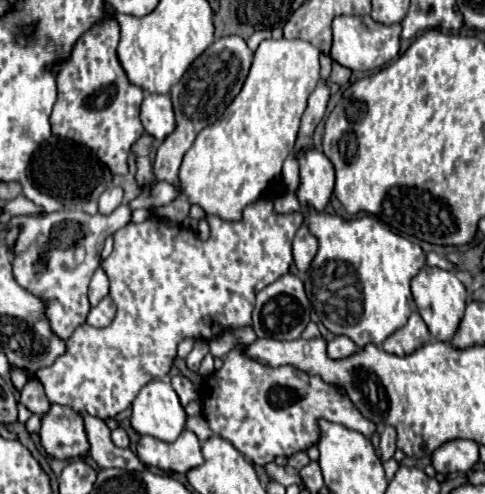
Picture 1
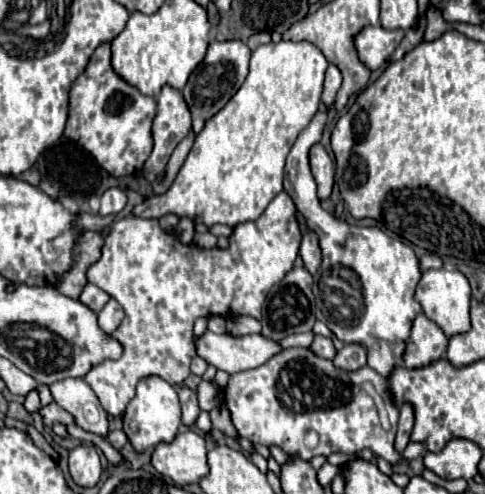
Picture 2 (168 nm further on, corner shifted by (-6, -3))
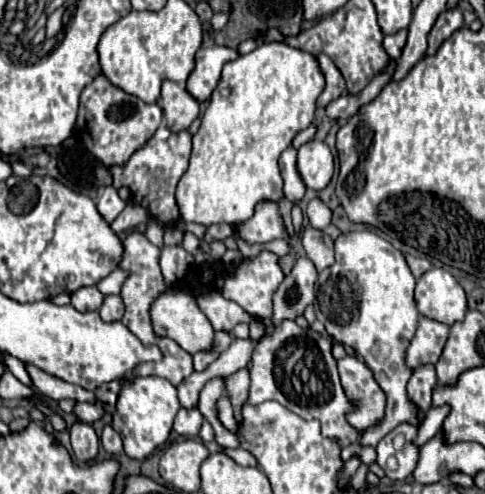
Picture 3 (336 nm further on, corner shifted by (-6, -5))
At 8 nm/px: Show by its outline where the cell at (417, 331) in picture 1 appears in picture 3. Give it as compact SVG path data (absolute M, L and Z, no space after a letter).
M422 316L406 352L406 366L410 370L416 370L424 364L436 364L448 340L448 330L450 328L446 324Z

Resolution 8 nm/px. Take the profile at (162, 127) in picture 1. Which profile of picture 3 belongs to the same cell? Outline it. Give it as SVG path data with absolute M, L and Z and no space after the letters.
M170 80L162 84L160 106L164 110L166 126L174 132L186 130L200 114L200 104L188 94L188 90Z

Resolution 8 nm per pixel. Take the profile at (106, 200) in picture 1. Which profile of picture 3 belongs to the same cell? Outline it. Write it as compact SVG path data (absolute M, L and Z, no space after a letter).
M106 186L102 196L98 198L98 212L102 214L102 218L110 224L126 206L126 202L118 196L118 190L114 186Z

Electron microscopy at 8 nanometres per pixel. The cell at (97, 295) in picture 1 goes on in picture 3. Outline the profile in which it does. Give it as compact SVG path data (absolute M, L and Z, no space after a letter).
M86 286L86 288L80 288L72 294L72 306L80 312L86 312L86 310L100 310L104 302L104 294L96 288L96 286Z

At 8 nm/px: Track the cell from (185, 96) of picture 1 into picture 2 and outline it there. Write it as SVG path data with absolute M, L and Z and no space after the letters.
M226 40L226 42L212 42L206 50L206 58L202 64L190 74L186 88L182 90L184 100L188 102L192 116L194 116L194 132L198 134L204 126L204 122L234 96L234 92L240 88L242 80L248 74L248 62L250 62L250 48L240 40Z

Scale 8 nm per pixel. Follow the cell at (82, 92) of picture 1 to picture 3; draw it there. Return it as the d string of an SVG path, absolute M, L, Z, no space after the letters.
M100 72L92 84L88 84L80 96L80 138L90 154L94 154L106 168L124 166L134 150L146 146L162 124L162 108L158 104L146 104L138 96L130 96L124 90L110 84L110 80Z

